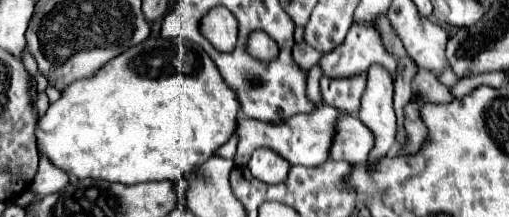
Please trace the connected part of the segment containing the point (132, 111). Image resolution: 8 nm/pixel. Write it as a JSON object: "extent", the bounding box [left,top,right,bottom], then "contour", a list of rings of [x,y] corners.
{"extent":[35,37,239,185],"contour":[[[159,37],[159,39],[147,39],[147,41],[127,49],[125,53],[115,57],[107,67],[103,67],[95,77],[71,83],[63,91],[59,101],[49,105],[45,117],[39,117],[35,135],[37,135],[39,151],[45,153],[51,159],[51,163],[55,163],[59,169],[63,169],[69,175],[75,175],[77,179],[91,177],[91,179],[103,179],[103,181],[121,181],[121,183],[127,183],[127,185],[143,183],[143,181],[165,181],[165,179],[179,183],[183,173],[189,173],[189,171],[195,171],[197,167],[201,167],[207,159],[215,157],[215,153],[221,145],[225,145],[231,139],[231,135],[235,133],[235,127],[237,127],[237,115],[239,115],[239,97],[235,95],[235,91],[231,87],[227,87],[227,83],[219,75],[211,57],[191,41],[161,39]]]}

